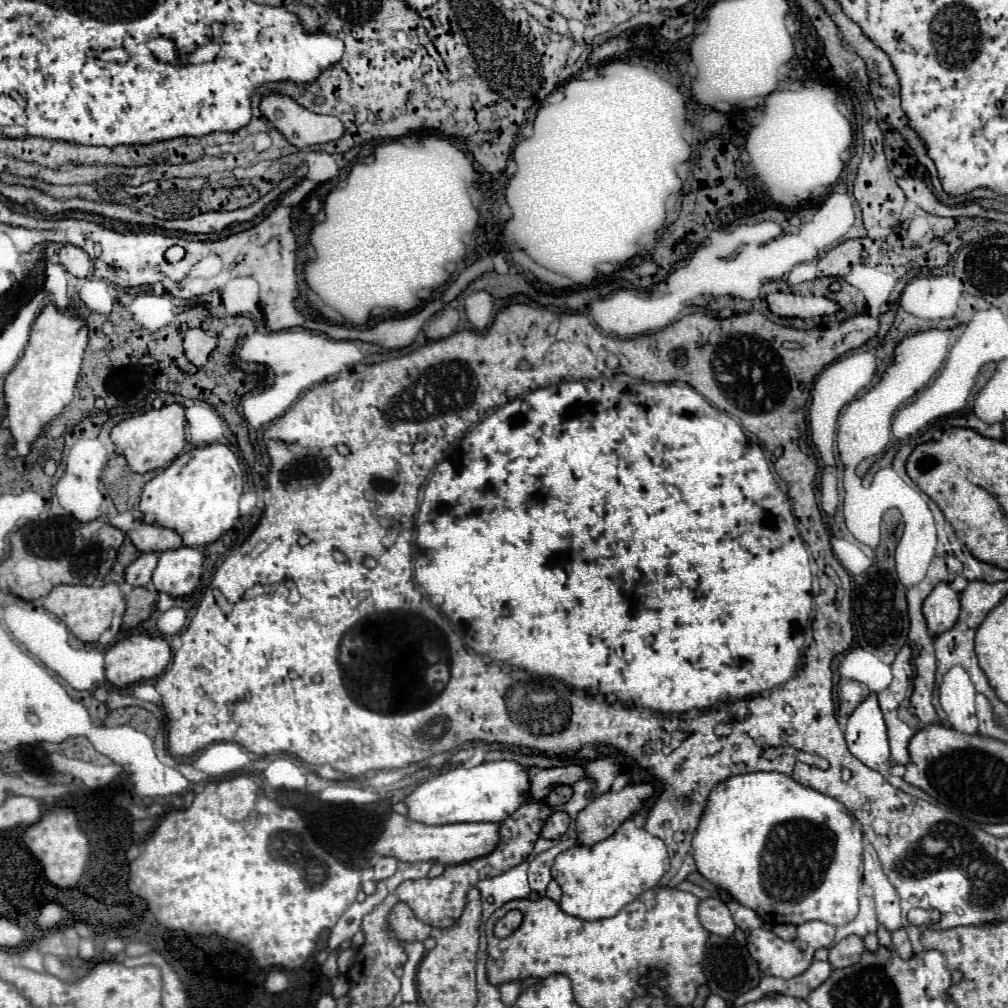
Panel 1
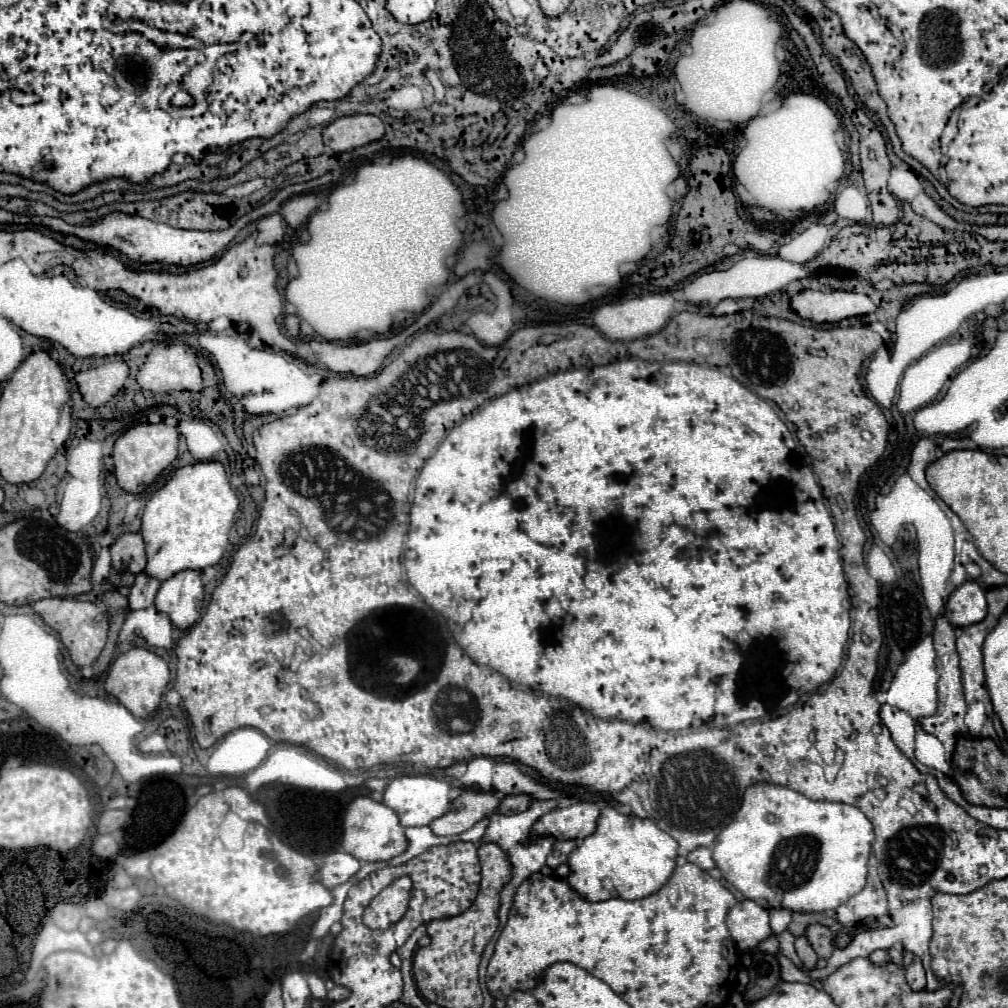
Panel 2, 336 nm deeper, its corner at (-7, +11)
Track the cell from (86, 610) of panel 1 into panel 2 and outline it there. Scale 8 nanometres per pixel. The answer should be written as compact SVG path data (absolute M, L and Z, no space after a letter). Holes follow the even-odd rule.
M74 596L68 598L44 598L32 604L32 608L44 618L44 622L48 626L52 626L54 630L60 632L60 640L62 644L68 648L72 660L86 668L90 666L102 652L104 644L106 644L106 636L108 636L108 612L102 604L94 604L94 602L82 602Z

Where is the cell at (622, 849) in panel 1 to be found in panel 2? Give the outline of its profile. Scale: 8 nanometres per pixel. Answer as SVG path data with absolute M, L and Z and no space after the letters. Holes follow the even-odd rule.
M606 804L598 818L598 828L592 836L568 856L570 876L568 884L590 902L602 902L610 898L638 900L660 890L670 878L678 856L678 842L652 820L638 816L624 816L614 806Z

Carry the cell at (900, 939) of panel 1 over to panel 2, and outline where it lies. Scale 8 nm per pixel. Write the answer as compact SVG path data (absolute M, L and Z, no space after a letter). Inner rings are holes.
M918 958L912 960L912 964L906 968L906 980L910 984L912 990L922 990L926 986L926 978L924 978L924 966Z

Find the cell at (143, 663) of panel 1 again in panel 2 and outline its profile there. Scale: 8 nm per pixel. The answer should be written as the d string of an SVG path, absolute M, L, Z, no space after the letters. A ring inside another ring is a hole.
M132 648L118 656L106 676L106 692L118 698L134 716L148 718L160 704L160 696L170 680L170 670L164 658L160 658L156 652L148 648Z

